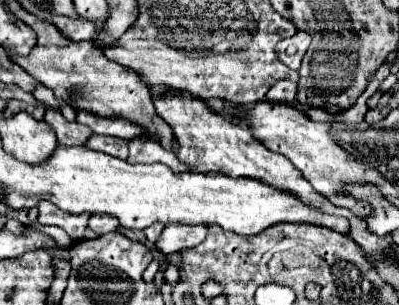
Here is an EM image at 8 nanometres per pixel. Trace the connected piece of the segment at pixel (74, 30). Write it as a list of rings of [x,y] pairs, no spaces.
[[[53,17],[51,23],[55,27],[59,27],[61,35],[71,39],[71,41],[83,41],[83,39],[91,39],[91,33],[95,33],[95,23],[87,21],[87,19],[79,19],[79,21],[67,21],[67,17]]]

